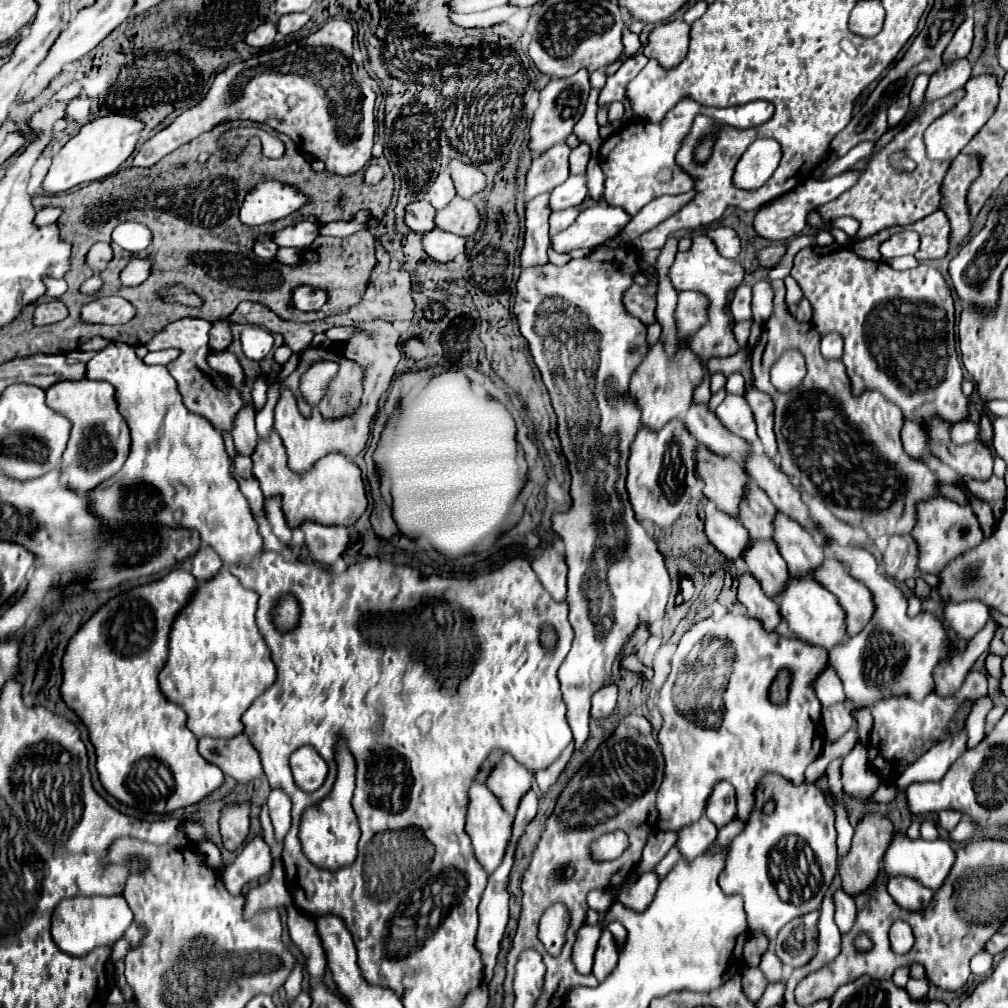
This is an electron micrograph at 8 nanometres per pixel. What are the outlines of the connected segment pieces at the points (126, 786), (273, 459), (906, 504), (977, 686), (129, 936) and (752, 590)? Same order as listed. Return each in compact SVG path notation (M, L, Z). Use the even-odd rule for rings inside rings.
M177 567L163 579L113 597L73 635L63 657L65 681L61 695L67 707L73 709L89 729L103 787L125 805L133 805L141 811L171 813L195 805L225 781L223 771L199 755L197 737L187 727L185 711L161 693L157 681L157 675L167 663L171 625L177 613L191 601L197 587L199 581L189 571Z
M273 431L271 437L259 439L259 445L251 455L251 459L253 459L253 475L259 479L263 495L267 499L269 497L281 499L281 509L291 529L297 529L303 521L351 527L367 509L367 495L365 495L361 469L339 453L323 457L313 469L305 473L303 479L303 475L297 475L287 467L285 447L279 435Z
M771 281L775 289L775 311L769 321L763 325L763 335L759 343L751 349L751 365L753 365L753 385L771 395L775 403L775 429L777 443L781 453L781 469L787 475L799 479L805 491L827 505L827 509L841 521L861 527L869 533L871 539L881 535L907 535L917 525L917 503L933 499L939 495L939 479L929 469L929 465L921 459L913 459L905 453L901 445L901 425L903 413L897 405L887 401L877 391L863 391L861 395L851 393L851 381L841 361L827 361L819 351L819 333L809 323L799 323L785 305L785 283ZM787 349L799 349L807 361L807 379L805 389L793 393L779 393L771 387L769 369L777 361L777 357Z
M973 669L960 691L955 695L941 697L931 691L923 701L913 701L907 695L891 695L873 705L875 723L867 743L867 761L877 771L883 783L893 783L911 763L915 763L929 747L943 741L949 729L949 721L965 701L975 705L977 699L987 697L987 675Z
M133 921L127 928L122 939L127 939L127 941L131 943L131 948L134 949L137 947L139 941L144 937L144 935L145 929Z
M747 571L739 575L739 595L737 597L749 609L749 615L759 619L767 631L777 629L777 625L783 619L779 613L779 605L763 593L759 581Z

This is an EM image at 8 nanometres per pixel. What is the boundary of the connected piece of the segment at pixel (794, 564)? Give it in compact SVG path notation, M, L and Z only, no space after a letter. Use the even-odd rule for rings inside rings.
M777 513L777 537L773 537L773 541L795 577L811 575L825 559L825 553L821 551L823 547L817 545L817 539L783 513Z

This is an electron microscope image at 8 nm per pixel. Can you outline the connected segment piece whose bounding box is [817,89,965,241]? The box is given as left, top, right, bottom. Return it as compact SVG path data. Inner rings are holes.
M957 89L953 93L949 93L943 99L931 101L923 107L920 115L913 121L909 121L895 137L891 143L887 143L881 151L877 151L869 163L867 169L859 175L857 183L847 189L845 193L841 193L835 201L825 203L817 209L817 213L821 215L823 221L835 221L839 217L855 217L861 223L861 229L857 233L857 237L853 237L853 241L857 239L865 239L869 235L875 235L881 229L893 227L893 225L901 225L901 201L907 201L907 223L915 223L927 215L931 215L933 211L937 211L941 205L941 183L943 177L947 173L947 169L951 167L951 161L931 161L927 157L927 153L923 151L923 131L933 123L933 119L937 119L939 115L943 115L945 111L949 111L957 101L961 101L965 95L965 89ZM897 149L907 149L909 157L917 163L917 169L913 173L905 173L899 175L891 163L889 163L889 155Z

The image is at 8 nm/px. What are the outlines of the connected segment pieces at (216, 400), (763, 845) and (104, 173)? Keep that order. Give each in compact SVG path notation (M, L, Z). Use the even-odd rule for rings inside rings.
M179 319L171 325L167 325L161 333L157 333L149 343L147 349L149 351L159 351L159 349L167 349L167 347L179 347L183 353L179 359L171 361L167 365L169 373L175 377L177 385L179 385L179 393L183 395L185 405L189 407L191 413L197 413L205 419L209 419L209 423L217 429L217 431L227 431L231 433L233 425L233 417L237 411L241 411L243 401L237 389L233 389L229 383L225 383L225 379L219 373L213 373L207 365L207 355L209 355L209 329L211 323L203 321L203 319Z
M769 775L769 777L765 777L765 781L761 781L761 789L757 789L757 809L751 813L745 831L733 839L733 843L729 847L727 865L719 875L719 885L725 893L743 895L749 929L753 933L763 931L763 935L769 941L775 941L779 929L783 925L787 925L791 919L801 917L801 915L811 913L821 907L823 895L827 893L829 885L833 883L833 877L837 875L835 837L837 837L835 811L827 803L825 793L819 787L815 787L811 783L789 785L789 781L781 781L781 777L777 777L777 775ZM767 799L775 801L775 811L771 815L761 813L761 807L763 807L763 803L767 803ZM787 835L795 835L809 845L809 849L813 851L815 863L819 865L819 871L821 871L821 881L817 883L817 887L813 887L811 897L801 899L799 905L795 905L791 901L787 901L787 903L781 901L777 895L775 883L769 875L769 855Z
M107 115L83 125L81 131L73 139L69 139L61 147L61 151L53 157L49 173L43 181L45 193L49 195L65 193L81 183L99 181L117 173L123 161L133 153L137 143L137 133L141 129L143 129L143 123L131 115Z

